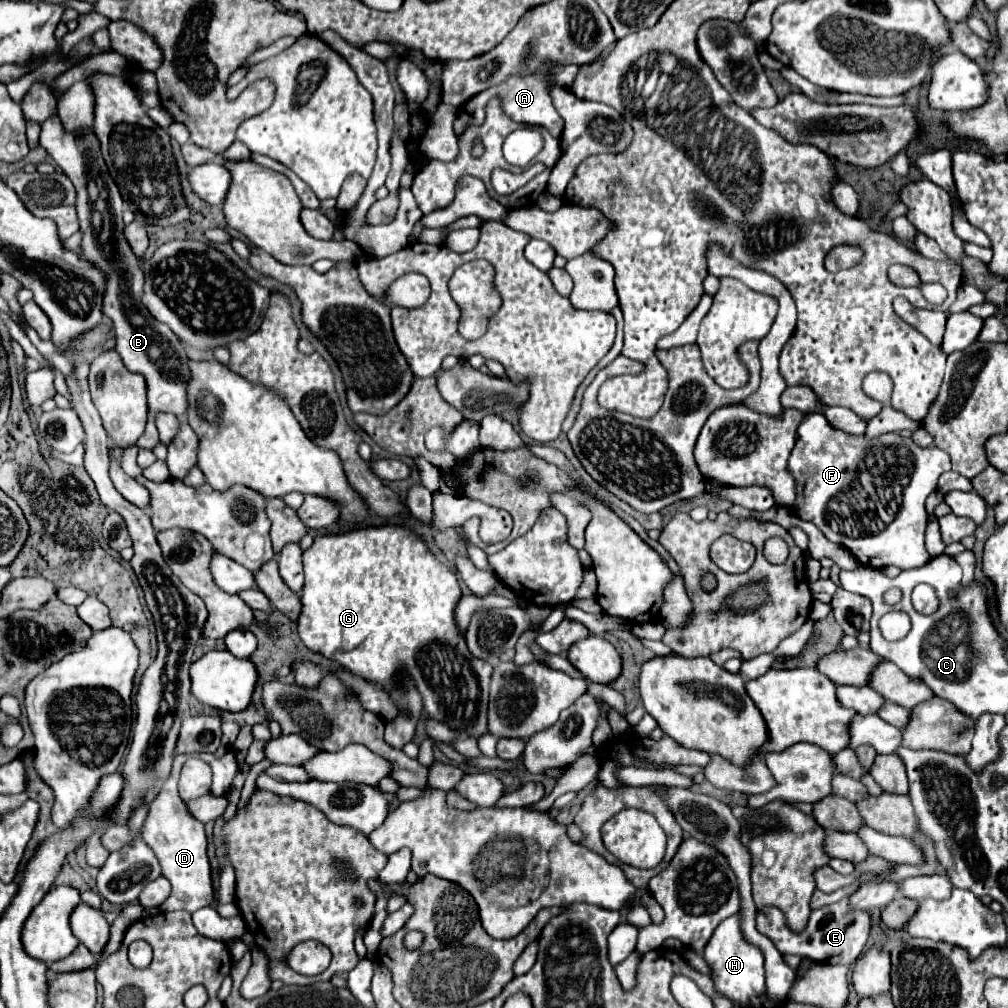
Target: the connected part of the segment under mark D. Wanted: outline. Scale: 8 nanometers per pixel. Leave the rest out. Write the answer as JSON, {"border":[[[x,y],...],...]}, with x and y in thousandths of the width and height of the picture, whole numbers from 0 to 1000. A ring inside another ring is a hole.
{"border":[[[179,748],[173,752],[171,766],[167,774],[161,778],[159,788],[149,796],[149,806],[147,812],[141,819],[139,831],[153,843],[157,849],[161,869],[171,877],[171,885],[165,891],[163,897],[159,897],[159,903],[169,905],[169,903],[185,903],[185,905],[194,905],[196,901],[202,901],[210,895],[210,871],[208,871],[208,857],[204,849],[204,827],[202,827],[202,817],[192,813],[187,804],[183,794],[179,794],[177,788],[177,770],[181,758],[188,750]]]}

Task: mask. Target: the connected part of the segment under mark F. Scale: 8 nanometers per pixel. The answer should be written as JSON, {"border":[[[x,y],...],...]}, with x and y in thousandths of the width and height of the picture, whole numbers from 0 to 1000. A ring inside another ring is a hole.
{"border":[[[802,409],[792,423],[792,438],[782,456],[782,468],[790,478],[790,498],[786,506],[796,516],[808,518],[821,536],[847,548],[851,558],[859,562],[891,562],[895,565],[911,563],[923,556],[917,542],[917,524],[921,518],[919,494],[929,486],[929,476],[938,466],[942,466],[942,454],[927,442],[911,444],[903,435],[893,435],[891,431],[877,431],[871,435],[841,433],[823,425],[815,409]],[[883,496],[891,502],[885,502]]]}

